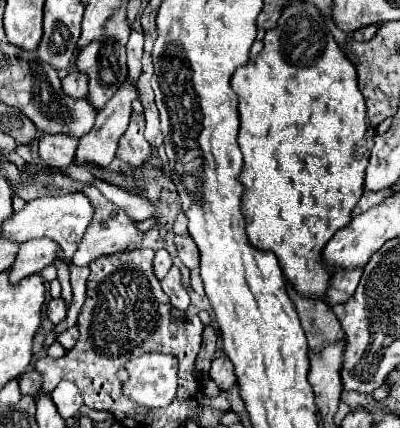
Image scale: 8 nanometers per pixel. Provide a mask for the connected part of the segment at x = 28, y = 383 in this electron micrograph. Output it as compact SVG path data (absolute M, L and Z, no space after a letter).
M27 369L19 377L19 387L23 395L37 395L41 391L41 383L43 383L43 377L37 369Z

